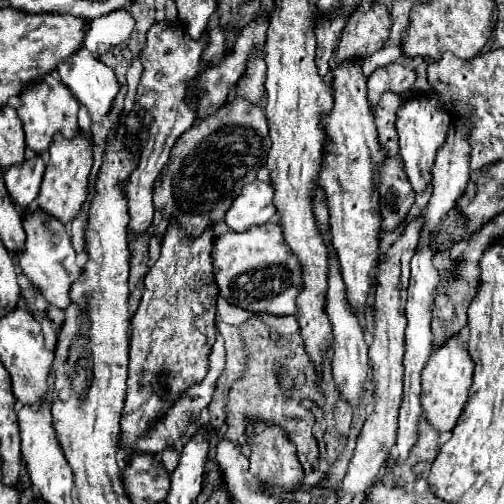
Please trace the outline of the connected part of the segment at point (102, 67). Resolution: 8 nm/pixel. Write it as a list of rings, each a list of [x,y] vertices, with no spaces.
[[[78,48],[70,58],[58,64],[56,70],[60,74],[60,80],[70,88],[76,100],[88,108],[92,122],[100,122],[102,116],[110,110],[112,100],[118,92],[118,82],[116,82],[112,68],[108,68],[100,58],[94,58],[94,54],[88,48]]]

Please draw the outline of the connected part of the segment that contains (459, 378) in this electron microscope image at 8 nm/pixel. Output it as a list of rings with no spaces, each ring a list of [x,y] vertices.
[[[452,336],[448,342],[444,342],[440,348],[436,348],[432,358],[428,360],[428,366],[424,366],[420,400],[424,406],[424,416],[432,422],[432,426],[438,432],[446,432],[456,426],[456,422],[464,410],[466,398],[468,398],[472,374],[474,374],[474,360],[472,360],[468,348],[458,344],[458,336]]]

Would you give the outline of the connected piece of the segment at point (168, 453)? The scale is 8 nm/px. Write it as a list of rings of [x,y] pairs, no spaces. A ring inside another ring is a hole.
[[[166,446],[164,452],[162,452],[162,464],[168,472],[172,472],[178,464],[178,452],[176,452],[176,446]]]

